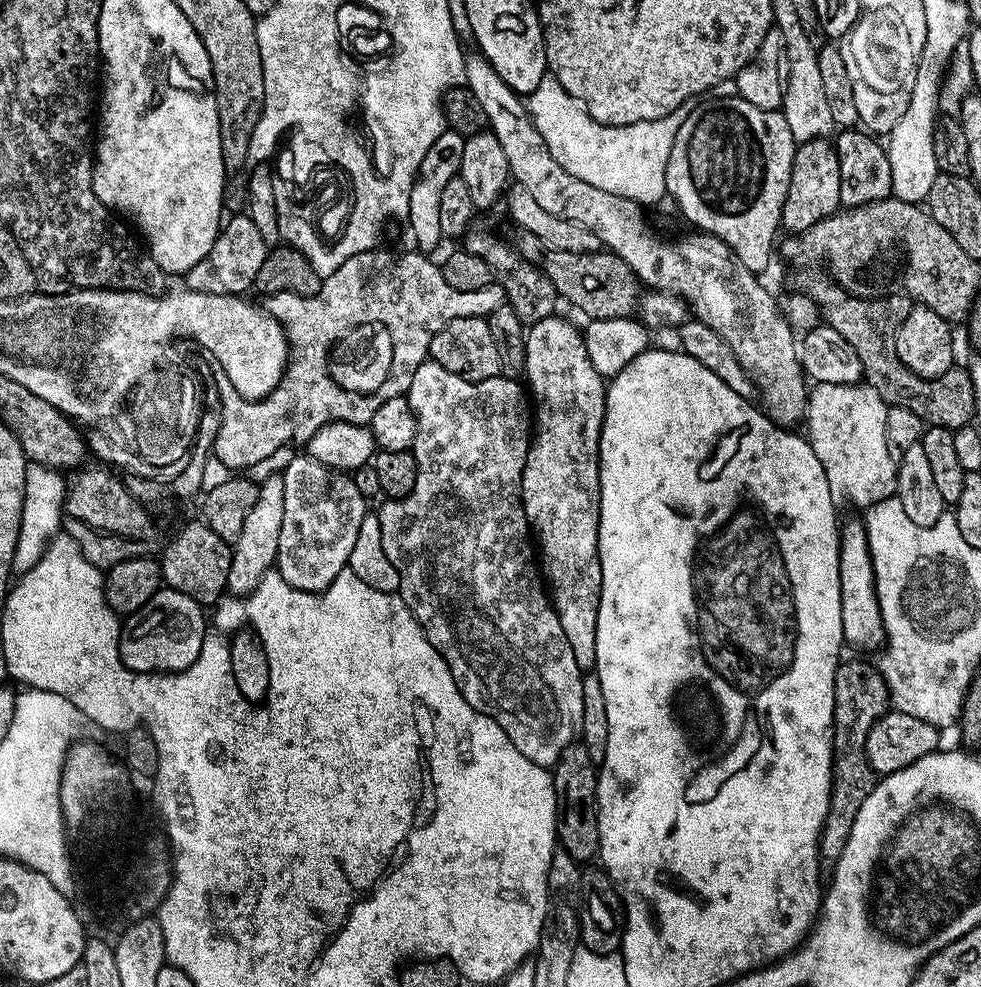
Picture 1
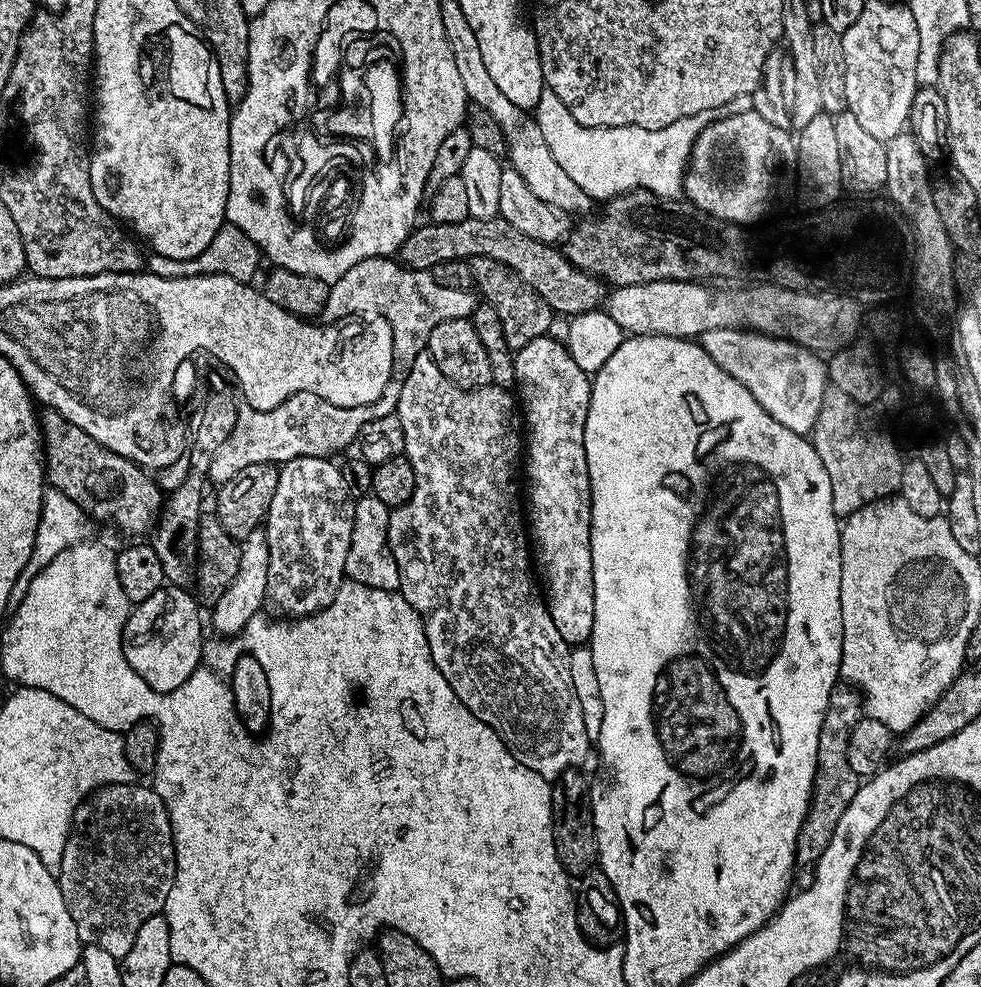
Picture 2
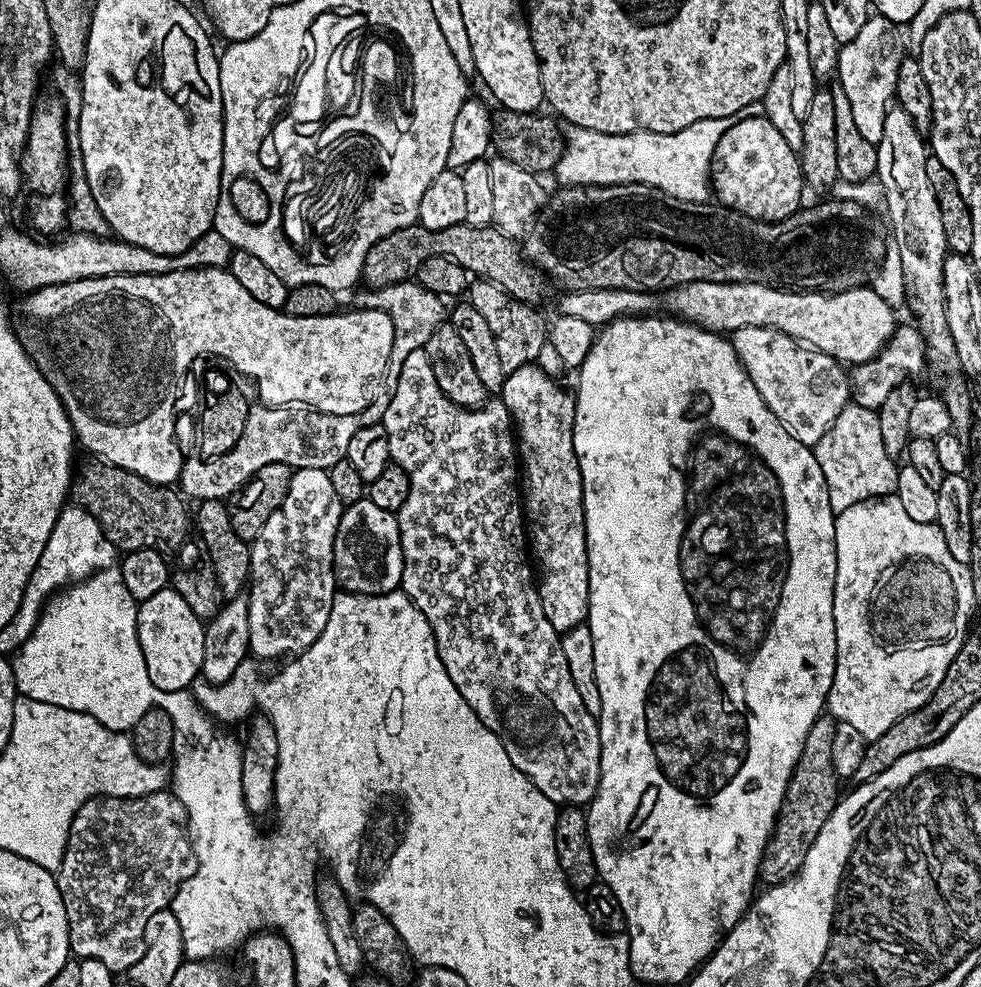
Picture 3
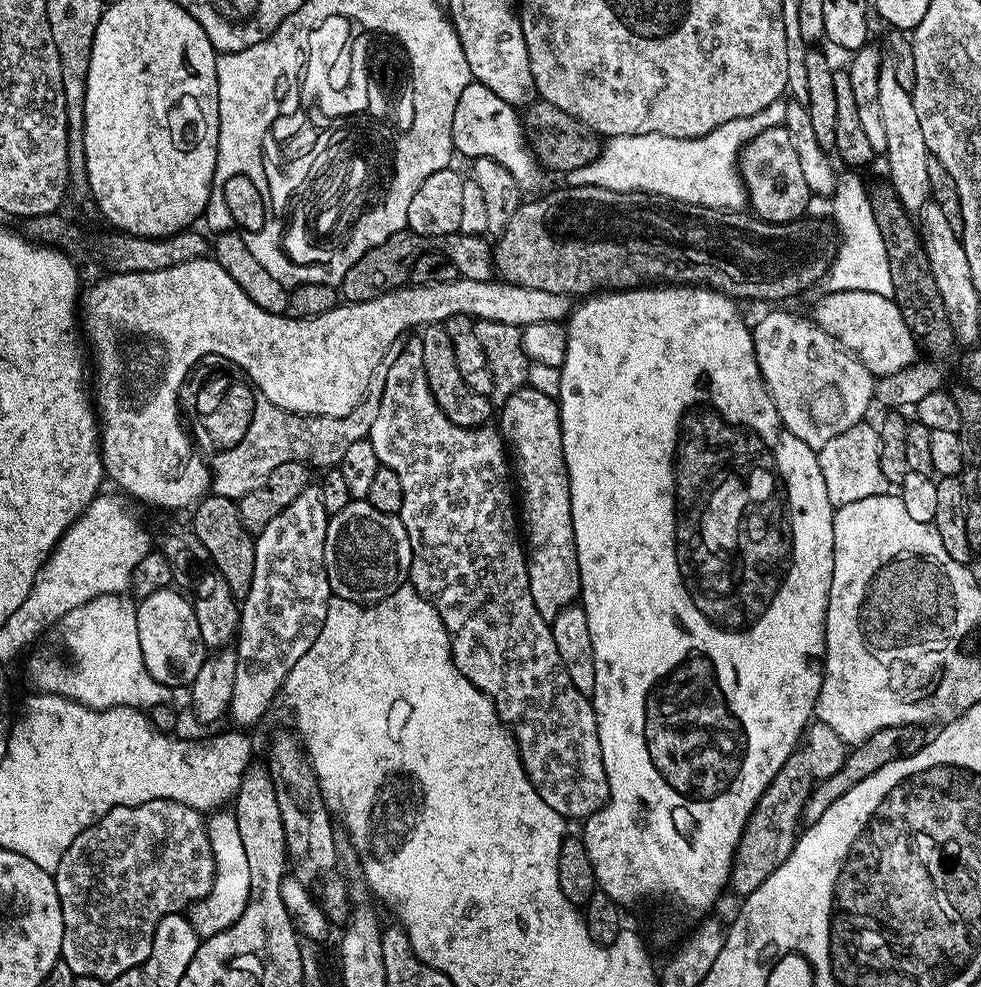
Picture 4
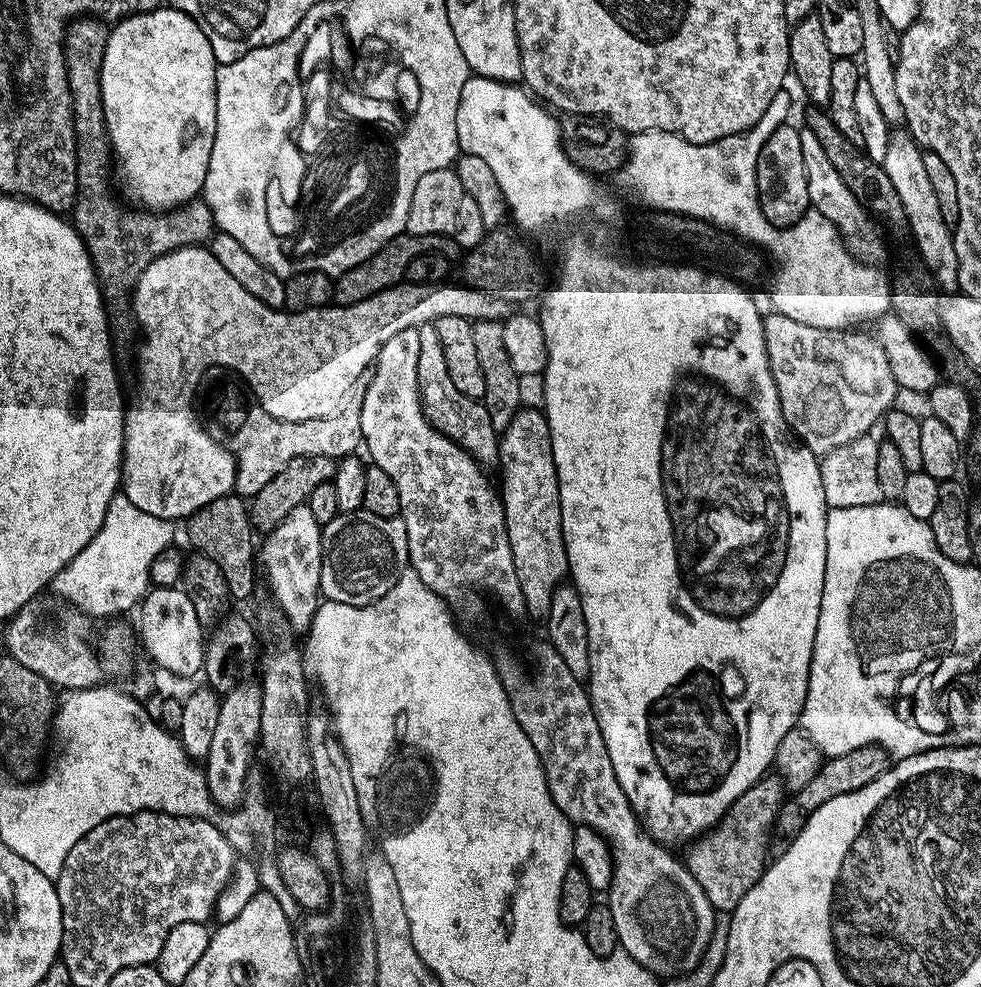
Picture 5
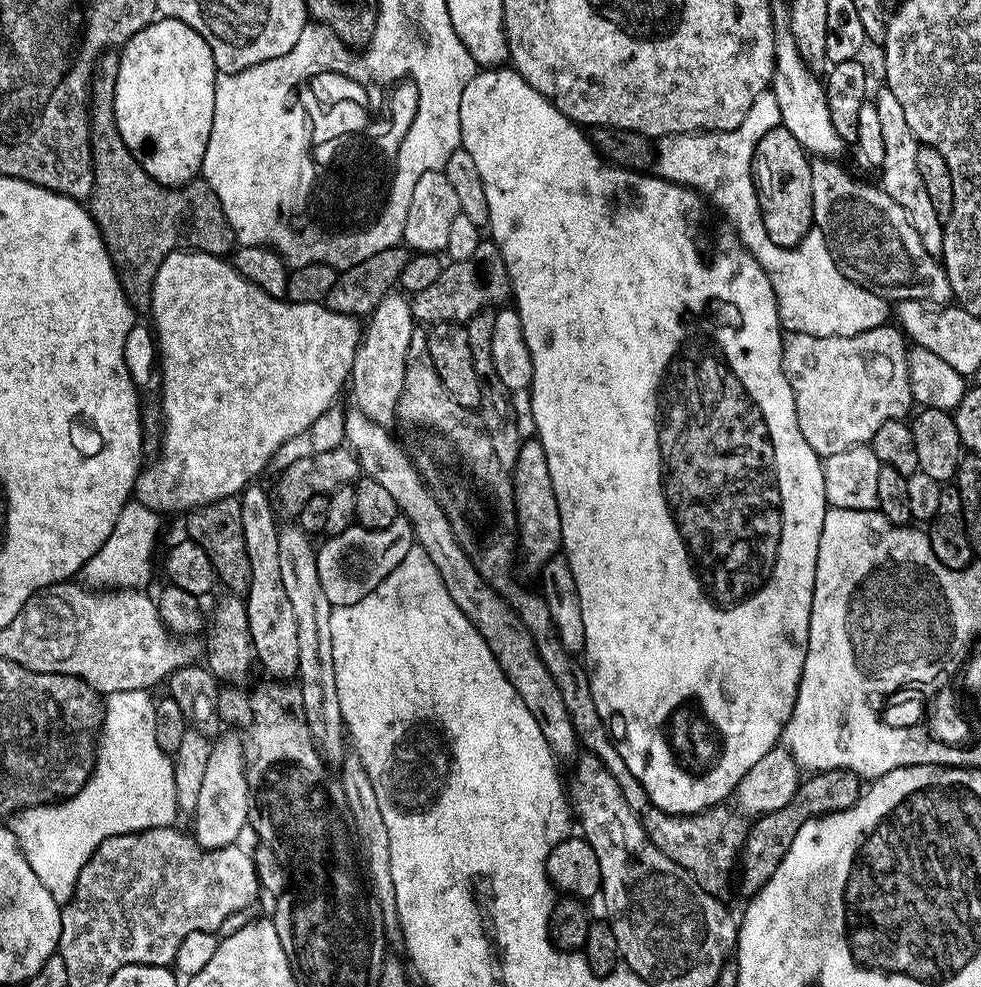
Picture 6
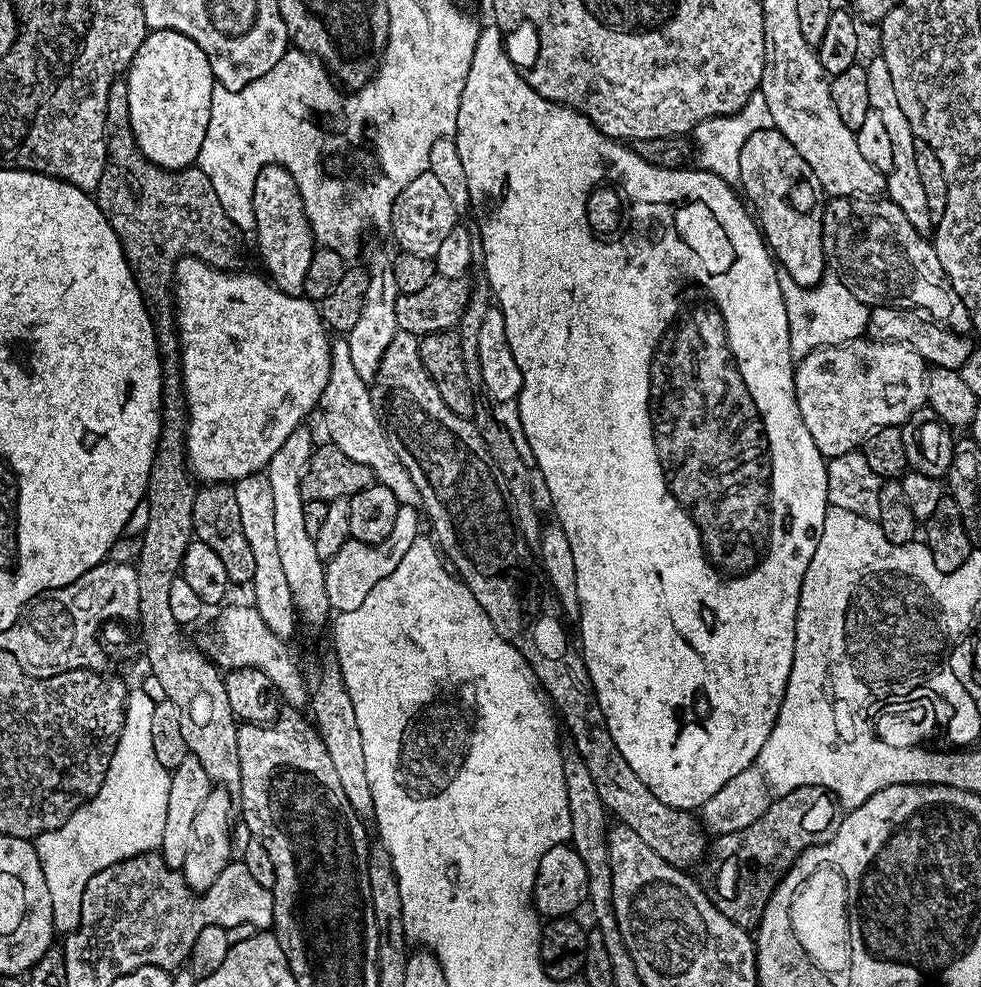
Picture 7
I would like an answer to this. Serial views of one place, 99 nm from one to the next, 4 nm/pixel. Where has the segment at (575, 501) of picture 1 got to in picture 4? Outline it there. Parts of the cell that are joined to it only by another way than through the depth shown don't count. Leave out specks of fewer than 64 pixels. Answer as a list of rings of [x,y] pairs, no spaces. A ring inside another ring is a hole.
[[[532,387],[520,388],[510,394],[504,404],[499,405],[498,431],[514,457],[514,480],[518,488],[520,483],[521,488],[521,492],[520,488],[518,492],[518,512],[522,517],[522,536],[526,541],[530,594],[534,598],[538,614],[542,614],[544,620],[551,622],[561,610],[577,603],[580,595],[580,571],[574,542],[574,522],[570,514],[570,482],[562,454],[560,406],[553,397],[551,400],[546,393]]]

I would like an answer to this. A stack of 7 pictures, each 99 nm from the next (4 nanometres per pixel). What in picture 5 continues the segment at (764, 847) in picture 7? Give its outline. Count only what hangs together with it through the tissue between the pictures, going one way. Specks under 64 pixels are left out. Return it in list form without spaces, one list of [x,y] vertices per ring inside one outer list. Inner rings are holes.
[[[866,742],[862,747],[850,750],[841,756],[825,759],[821,763],[818,774],[814,774],[814,778],[810,778],[810,782],[806,782],[806,786],[802,786],[802,790],[791,793],[790,798],[785,799],[776,819],[775,831],[779,835],[781,832],[785,838],[798,835],[808,820],[808,814],[818,810],[818,806],[830,802],[830,798],[838,798],[838,794],[850,794],[854,790],[862,790],[862,786],[874,782],[874,778],[881,776],[889,767],[888,753],[872,742]]]

